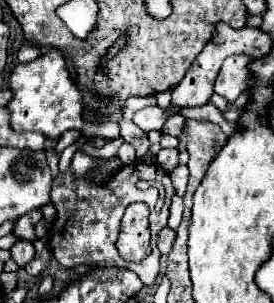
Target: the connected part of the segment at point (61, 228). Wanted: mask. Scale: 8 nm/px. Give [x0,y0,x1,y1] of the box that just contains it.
[49,162,175,286]

